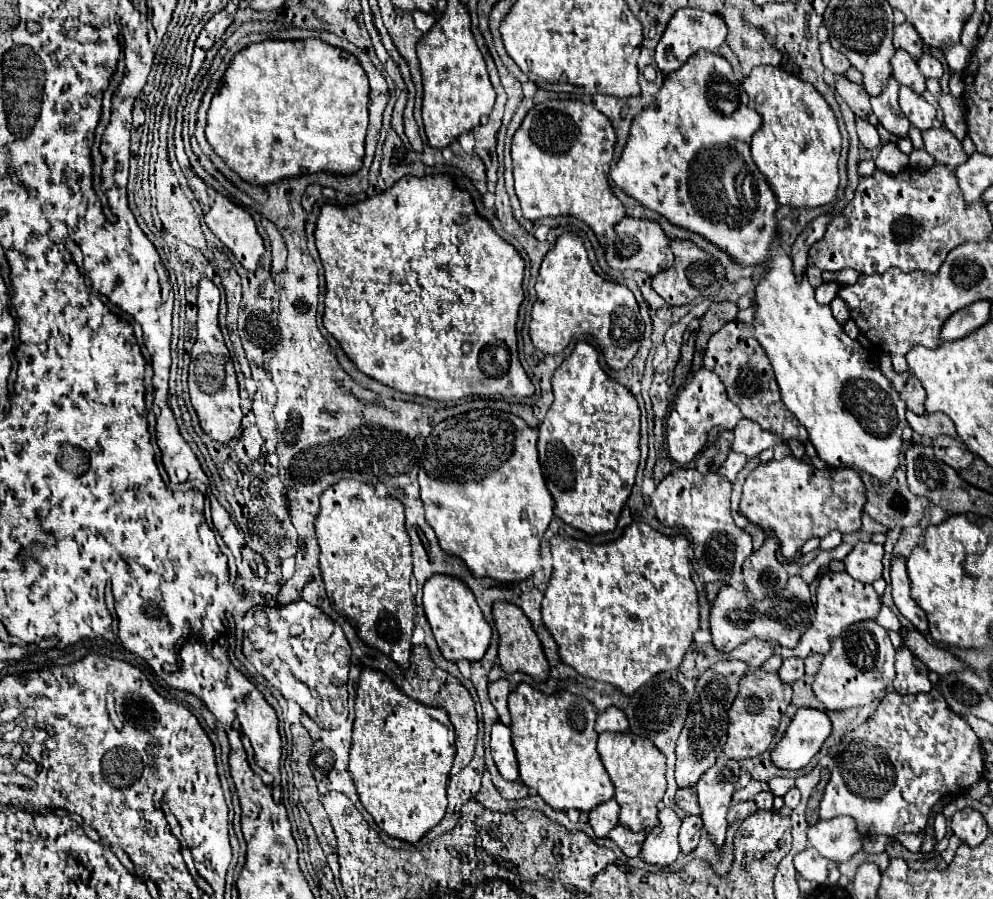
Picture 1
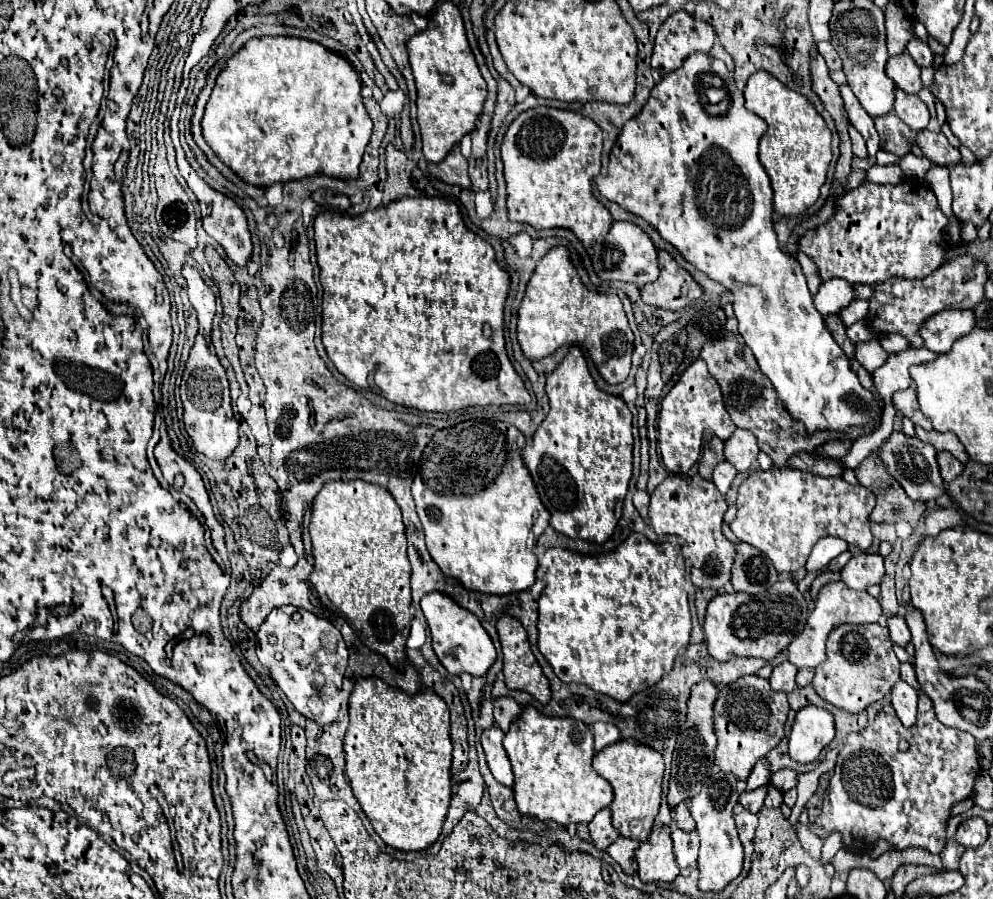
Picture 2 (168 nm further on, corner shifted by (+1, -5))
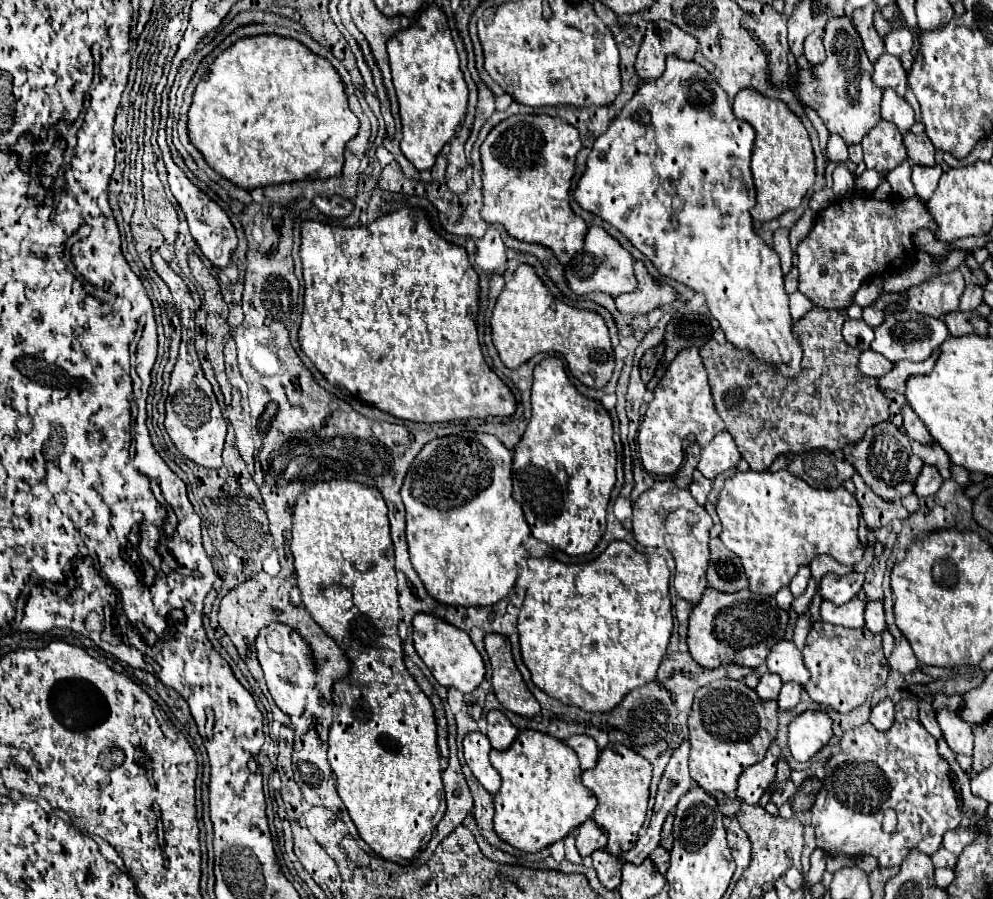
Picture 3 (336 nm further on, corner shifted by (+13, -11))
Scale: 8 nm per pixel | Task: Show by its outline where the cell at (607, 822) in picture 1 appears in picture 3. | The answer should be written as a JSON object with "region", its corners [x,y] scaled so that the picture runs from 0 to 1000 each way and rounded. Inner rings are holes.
{"region":[[[595,910],[589,912],[581,921],[581,945],[587,954],[595,952],[595,948],[599,948],[599,945],[607,945],[609,939],[611,939],[609,928],[605,925],[605,921]]]}

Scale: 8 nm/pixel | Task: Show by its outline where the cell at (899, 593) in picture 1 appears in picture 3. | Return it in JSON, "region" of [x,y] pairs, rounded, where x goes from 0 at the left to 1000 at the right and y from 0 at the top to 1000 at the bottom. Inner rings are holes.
{"region":[[[946,790],[944,792],[944,803],[950,812],[950,819],[952,819],[952,825],[956,828],[956,832],[962,839],[978,841],[978,836],[980,836],[978,805],[970,805],[970,801],[966,801],[966,794],[956,792],[956,790]]]}

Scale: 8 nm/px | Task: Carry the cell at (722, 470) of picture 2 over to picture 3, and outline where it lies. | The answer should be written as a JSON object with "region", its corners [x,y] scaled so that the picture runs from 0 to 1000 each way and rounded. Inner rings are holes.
{"region":[[[700,523],[700,525],[698,525],[698,536],[694,538],[694,547],[698,549],[698,554],[700,554],[700,558],[702,558],[704,563],[708,563],[708,561],[710,561],[710,556],[712,556],[712,549],[714,549],[716,541],[718,541],[718,536],[716,536],[716,534],[712,534],[704,523]]]}

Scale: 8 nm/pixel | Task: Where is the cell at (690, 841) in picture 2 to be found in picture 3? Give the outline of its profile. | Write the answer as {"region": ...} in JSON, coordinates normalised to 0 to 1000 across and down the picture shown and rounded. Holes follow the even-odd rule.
{"region":[[[660,943],[658,948],[656,948],[656,952],[654,952],[654,957],[658,959],[658,963],[660,963],[660,968],[664,968],[666,972],[670,972],[672,970],[672,961],[674,961],[674,948],[670,945],[670,943]]]}

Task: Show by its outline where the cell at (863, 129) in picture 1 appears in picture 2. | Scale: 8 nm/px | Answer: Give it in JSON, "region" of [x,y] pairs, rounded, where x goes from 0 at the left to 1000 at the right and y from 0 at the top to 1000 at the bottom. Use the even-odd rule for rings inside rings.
{"region":[[[855,140],[855,151],[857,151],[857,158],[859,158],[859,171],[865,174],[865,176],[873,176],[871,156],[869,156],[869,151],[861,145],[861,140]]]}

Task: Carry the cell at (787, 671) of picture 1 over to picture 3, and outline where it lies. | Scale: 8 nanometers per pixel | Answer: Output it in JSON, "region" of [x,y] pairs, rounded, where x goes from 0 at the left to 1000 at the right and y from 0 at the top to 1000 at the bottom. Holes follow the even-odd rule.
{"region":[[[768,750],[764,754],[764,761],[762,761],[762,772],[768,776],[768,779],[780,779],[780,774],[784,772],[784,765],[787,765],[787,754],[782,750]]]}

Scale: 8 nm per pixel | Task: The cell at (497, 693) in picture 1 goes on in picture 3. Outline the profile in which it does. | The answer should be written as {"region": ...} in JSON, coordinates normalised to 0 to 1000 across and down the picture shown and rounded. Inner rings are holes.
{"region":[[[496,790],[490,794],[490,821],[498,834],[513,832],[521,821],[521,810],[509,799],[507,792]]]}

